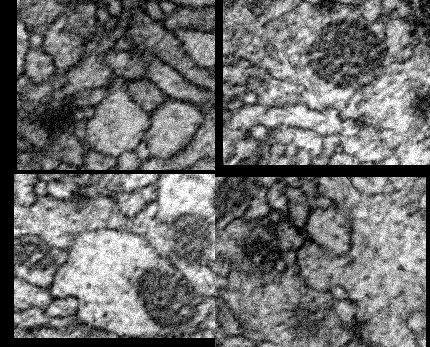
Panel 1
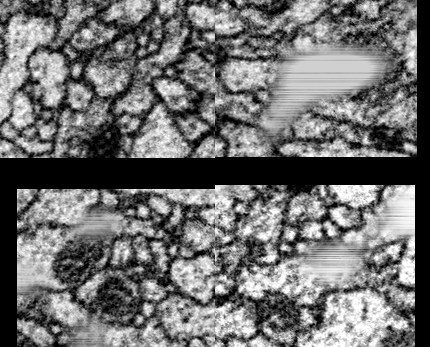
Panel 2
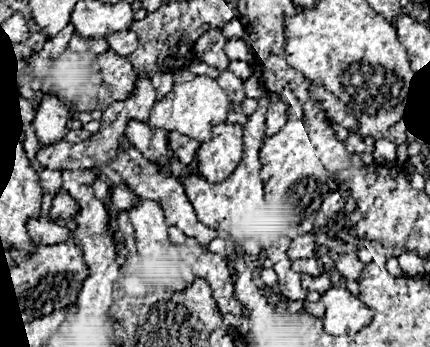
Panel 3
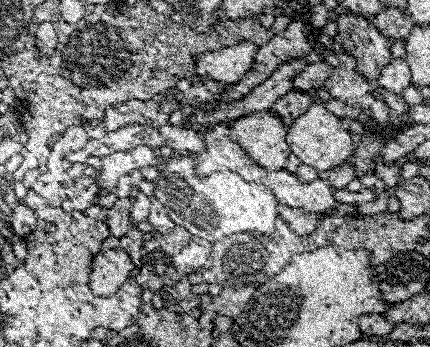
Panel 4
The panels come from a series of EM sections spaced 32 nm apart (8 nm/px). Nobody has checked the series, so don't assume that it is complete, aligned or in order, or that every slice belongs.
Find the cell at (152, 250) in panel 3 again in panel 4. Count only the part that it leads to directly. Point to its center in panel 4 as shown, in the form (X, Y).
(230, 65)

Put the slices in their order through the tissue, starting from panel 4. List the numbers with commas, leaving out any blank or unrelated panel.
4, 1, 2, 3

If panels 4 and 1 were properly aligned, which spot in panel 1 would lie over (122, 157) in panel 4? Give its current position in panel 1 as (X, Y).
(304, 136)

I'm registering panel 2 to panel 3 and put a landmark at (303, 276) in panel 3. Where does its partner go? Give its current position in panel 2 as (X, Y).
(151, 243)

